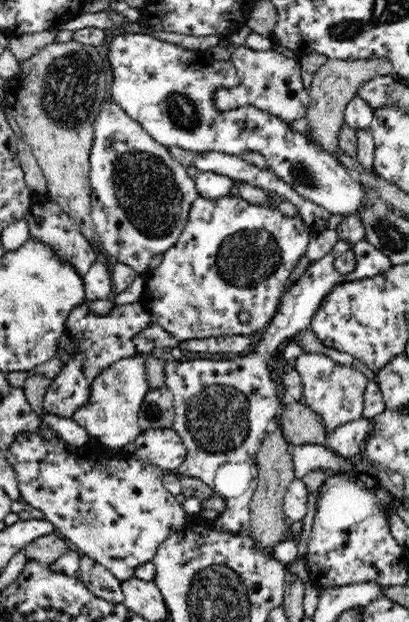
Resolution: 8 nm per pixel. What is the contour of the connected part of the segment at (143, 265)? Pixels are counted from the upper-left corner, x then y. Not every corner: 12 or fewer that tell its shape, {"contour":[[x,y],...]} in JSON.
{"contour":[[117,103],[90,150],[91,218],[147,276],[200,196]]}

